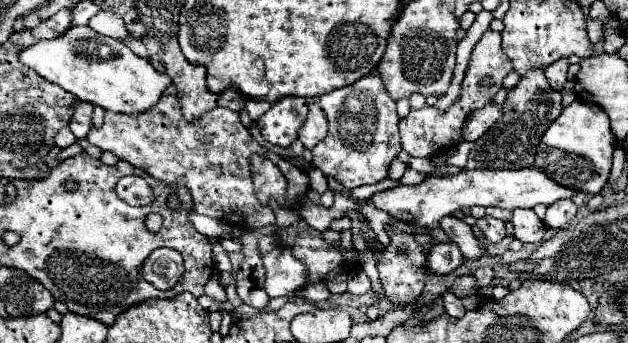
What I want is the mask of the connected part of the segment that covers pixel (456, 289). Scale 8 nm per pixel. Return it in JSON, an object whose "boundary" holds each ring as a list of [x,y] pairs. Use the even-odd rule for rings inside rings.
{"boundary":[[[464,275],[464,277],[458,277],[458,279],[454,281],[454,287],[452,287],[450,291],[452,291],[454,295],[458,295],[458,297],[466,297],[466,295],[474,295],[476,289],[478,289],[476,279],[474,279],[472,275]]]}

